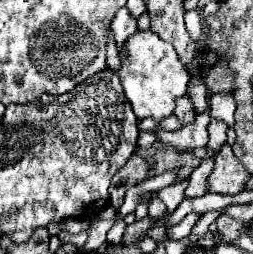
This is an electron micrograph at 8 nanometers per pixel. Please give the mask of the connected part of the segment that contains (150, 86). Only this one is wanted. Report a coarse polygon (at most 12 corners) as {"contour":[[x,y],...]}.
{"contour":[[151,29],[123,43],[125,97],[137,119],[169,117],[189,73]]}

